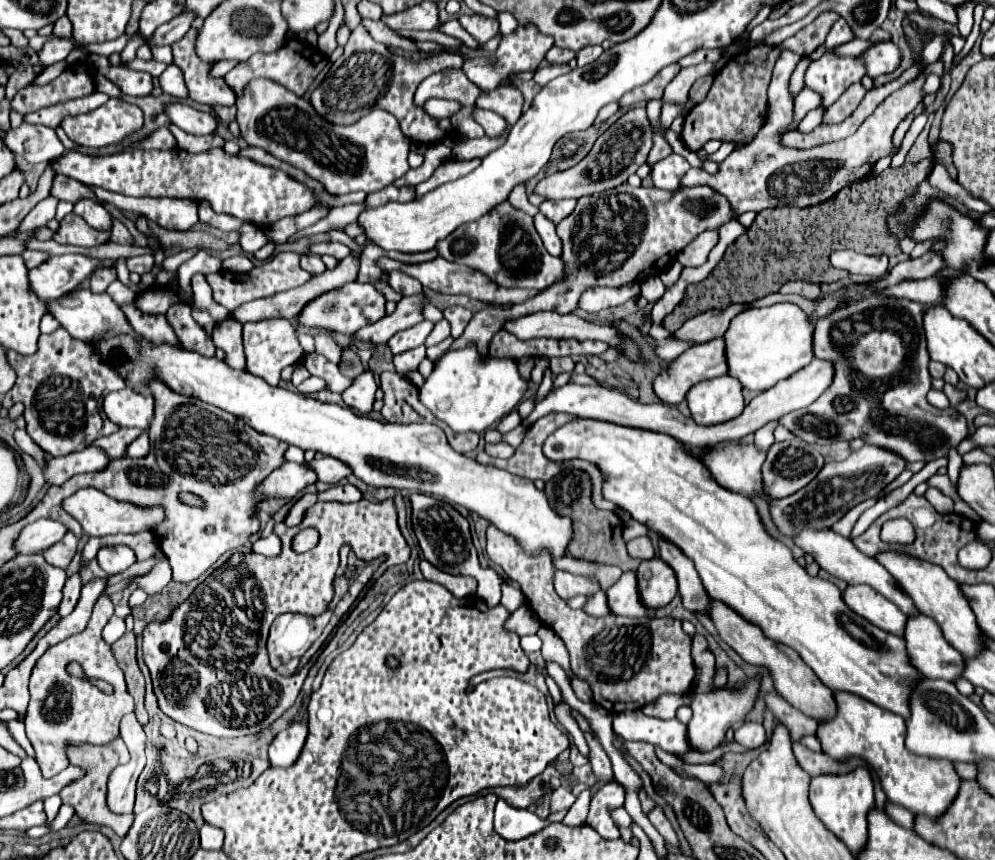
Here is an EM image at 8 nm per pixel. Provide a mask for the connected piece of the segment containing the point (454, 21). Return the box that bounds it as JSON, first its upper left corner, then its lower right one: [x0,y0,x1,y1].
[440,17,480,51]

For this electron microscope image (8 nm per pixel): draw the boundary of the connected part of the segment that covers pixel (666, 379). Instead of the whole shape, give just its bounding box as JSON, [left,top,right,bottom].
[654,339,728,405]

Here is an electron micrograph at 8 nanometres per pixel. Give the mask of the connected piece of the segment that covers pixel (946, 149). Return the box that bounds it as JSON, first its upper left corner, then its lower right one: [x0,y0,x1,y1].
[934,141,956,177]

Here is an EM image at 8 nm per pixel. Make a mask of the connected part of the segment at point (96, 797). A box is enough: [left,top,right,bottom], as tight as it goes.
[60,739,134,839]

